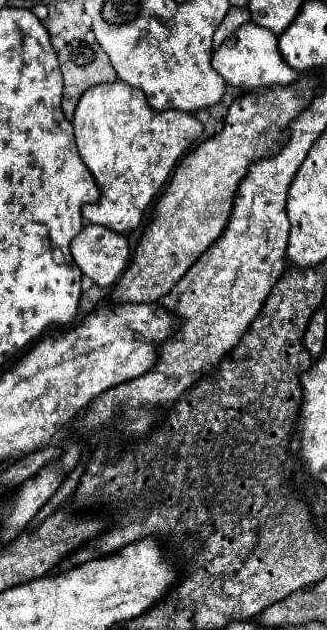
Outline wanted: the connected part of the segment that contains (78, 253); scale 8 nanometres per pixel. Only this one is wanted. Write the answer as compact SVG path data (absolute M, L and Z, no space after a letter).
M85 225L71 243L71 255L83 275L91 277L95 285L111 287L127 267L129 243L125 235Z

